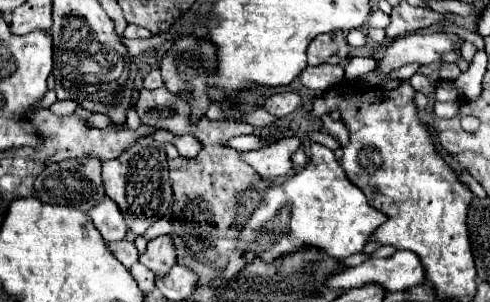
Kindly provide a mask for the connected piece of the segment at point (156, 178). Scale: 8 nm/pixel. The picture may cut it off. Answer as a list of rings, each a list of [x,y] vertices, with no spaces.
[[[139,137],[121,157],[103,161],[103,185],[107,197],[111,197],[125,215],[129,231],[143,235],[157,219],[161,219],[173,203],[173,191],[167,173],[167,155],[161,143],[153,137]]]

